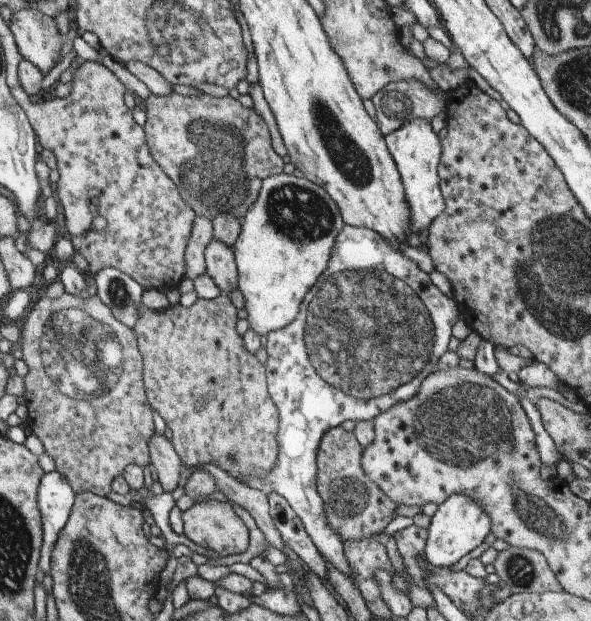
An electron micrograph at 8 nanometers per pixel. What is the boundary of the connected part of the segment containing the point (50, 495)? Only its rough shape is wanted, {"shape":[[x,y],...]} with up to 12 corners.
{"shape":[[54,471],[37,492],[43,526],[38,568],[51,569],[51,549],[68,522],[75,498]]}

